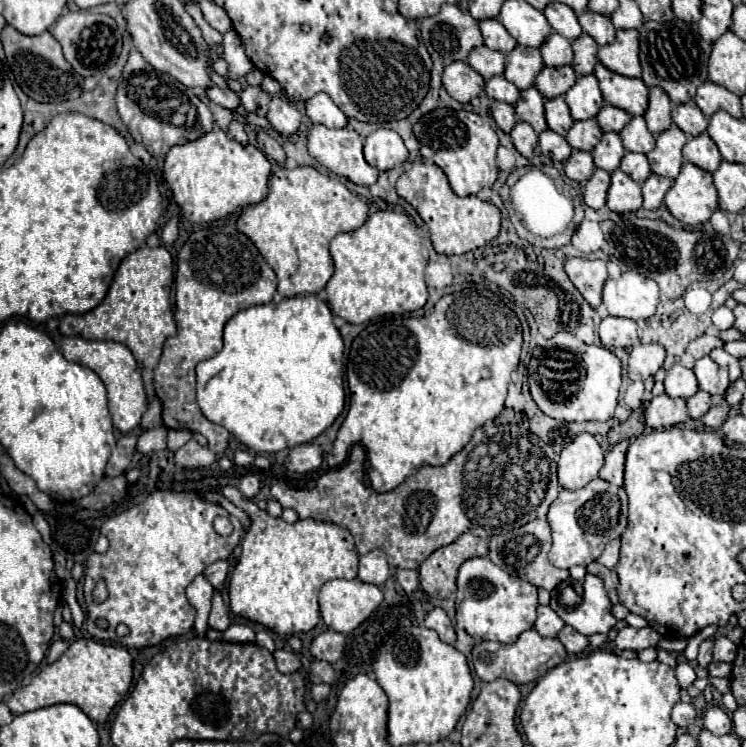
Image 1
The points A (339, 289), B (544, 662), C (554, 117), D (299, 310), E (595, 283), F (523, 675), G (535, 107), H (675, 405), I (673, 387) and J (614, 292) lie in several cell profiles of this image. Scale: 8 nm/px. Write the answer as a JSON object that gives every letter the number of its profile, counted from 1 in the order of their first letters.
{"A":1,"B":2,"C":3,"D":4,"E":5,"F":2,"G":6,"H":7,"I":8,"J":9}

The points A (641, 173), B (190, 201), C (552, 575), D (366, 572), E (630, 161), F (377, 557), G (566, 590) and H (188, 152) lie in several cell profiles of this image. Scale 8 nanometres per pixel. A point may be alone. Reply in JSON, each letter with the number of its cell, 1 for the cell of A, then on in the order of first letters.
{"A":1,"B":2,"C":3,"D":4,"E":1,"F":4,"G":5,"H":2}

